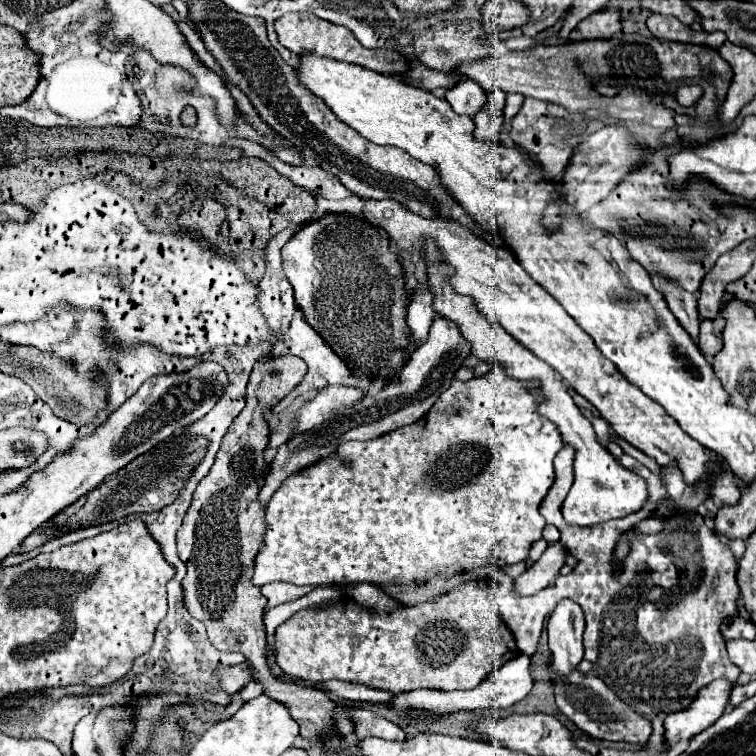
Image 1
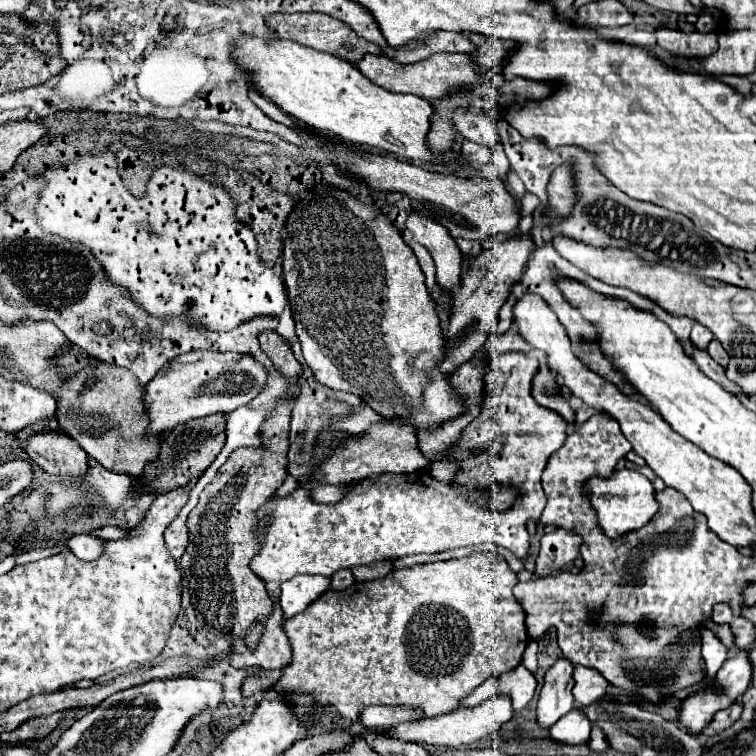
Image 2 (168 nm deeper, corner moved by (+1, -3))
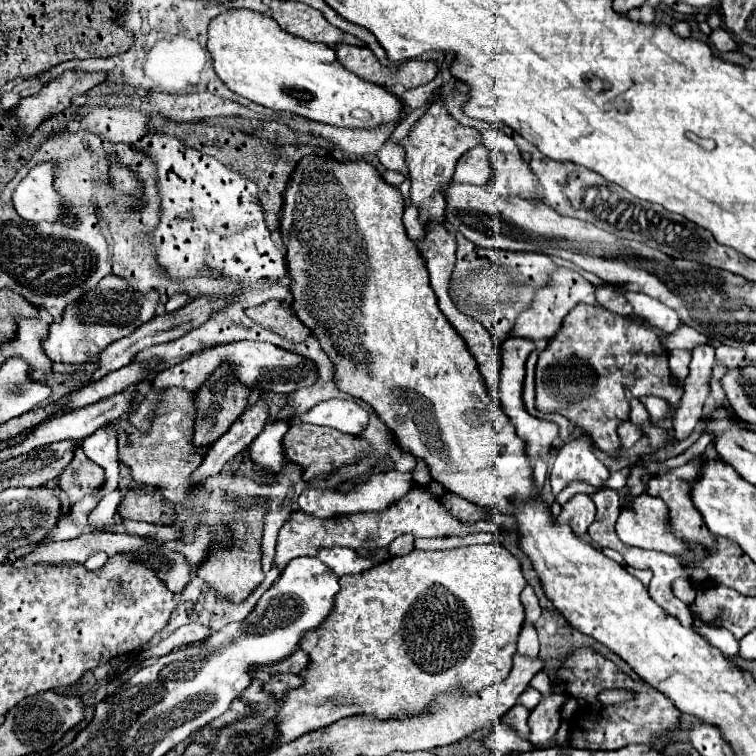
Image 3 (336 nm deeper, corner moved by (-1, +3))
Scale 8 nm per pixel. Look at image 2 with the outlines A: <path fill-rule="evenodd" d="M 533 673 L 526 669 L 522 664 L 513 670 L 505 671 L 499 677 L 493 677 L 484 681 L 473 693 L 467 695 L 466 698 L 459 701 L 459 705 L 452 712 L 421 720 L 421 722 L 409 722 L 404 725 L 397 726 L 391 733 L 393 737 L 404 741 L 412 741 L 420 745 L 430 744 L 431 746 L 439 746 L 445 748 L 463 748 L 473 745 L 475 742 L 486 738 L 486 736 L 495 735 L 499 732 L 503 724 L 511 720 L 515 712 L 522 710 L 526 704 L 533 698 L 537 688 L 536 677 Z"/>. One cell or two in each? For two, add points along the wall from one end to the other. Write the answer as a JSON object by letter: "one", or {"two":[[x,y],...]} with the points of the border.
{"A":{"two":[[456,709],[472,708],[494,693],[502,693],[509,699],[514,712]]}}

